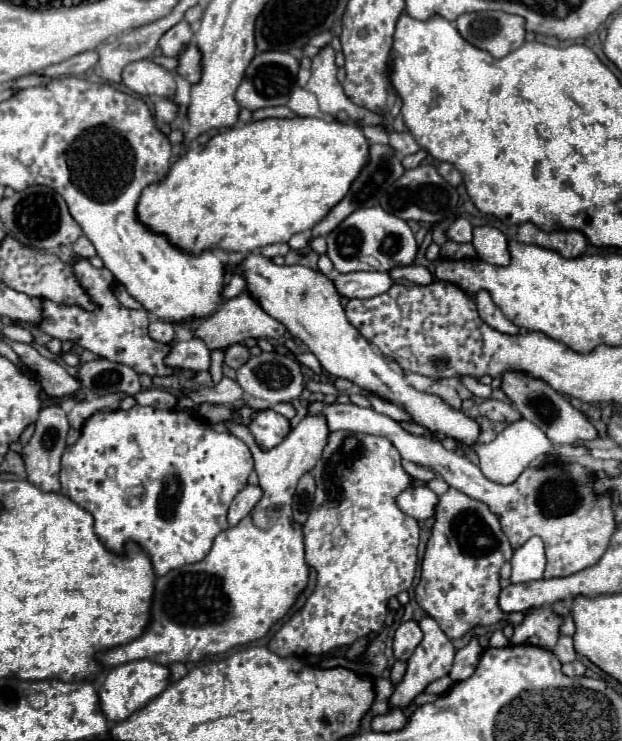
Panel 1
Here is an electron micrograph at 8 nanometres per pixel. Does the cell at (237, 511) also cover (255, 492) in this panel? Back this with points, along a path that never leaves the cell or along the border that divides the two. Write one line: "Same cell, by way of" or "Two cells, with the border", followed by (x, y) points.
Same cell, by way of (242, 505)

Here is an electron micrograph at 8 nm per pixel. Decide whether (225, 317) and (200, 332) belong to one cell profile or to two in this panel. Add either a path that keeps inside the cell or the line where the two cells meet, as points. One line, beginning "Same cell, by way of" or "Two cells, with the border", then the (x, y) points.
Same cell, by way of (212, 322)

